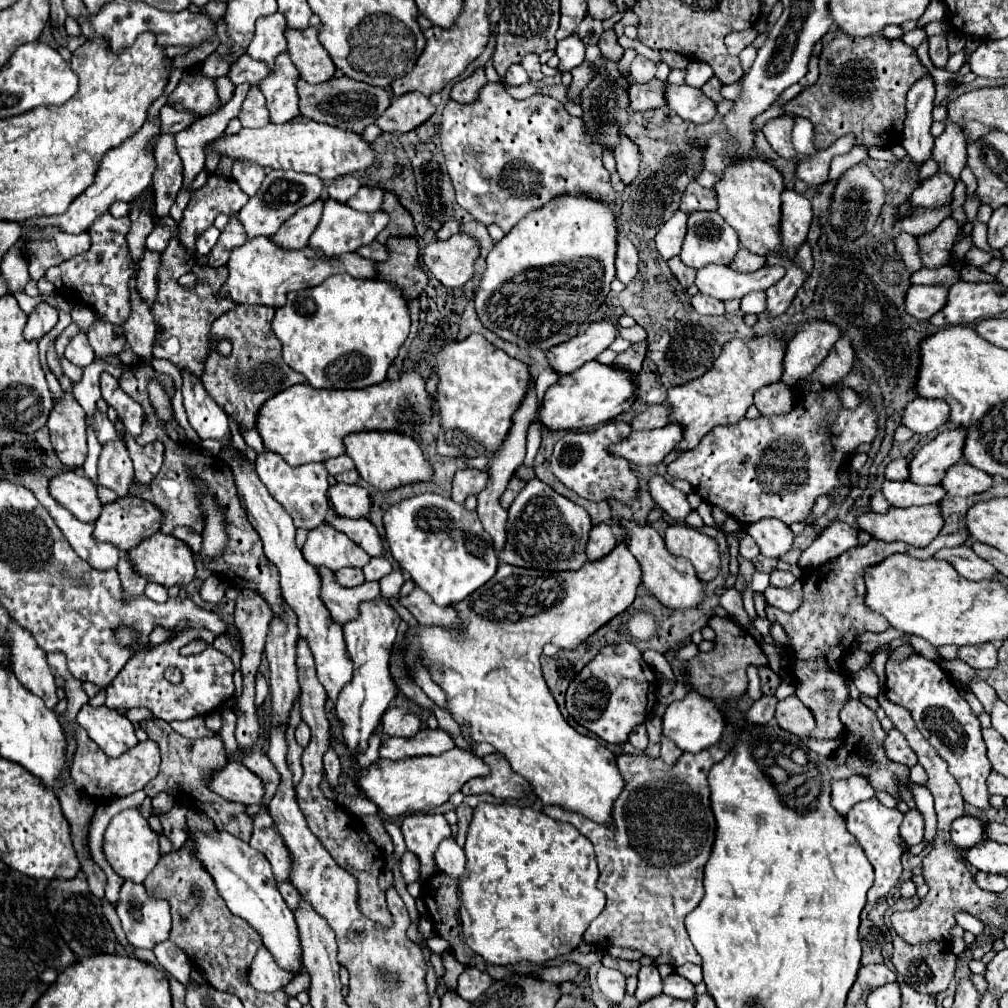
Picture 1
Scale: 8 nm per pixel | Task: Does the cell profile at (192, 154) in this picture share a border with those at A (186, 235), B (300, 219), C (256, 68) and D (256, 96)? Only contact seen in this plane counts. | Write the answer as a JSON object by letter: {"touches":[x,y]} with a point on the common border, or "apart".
{"A":{"touches":[185,207]},"B":"apart","C":{"touches":[244,82]},"D":{"touches":[244,100]}}

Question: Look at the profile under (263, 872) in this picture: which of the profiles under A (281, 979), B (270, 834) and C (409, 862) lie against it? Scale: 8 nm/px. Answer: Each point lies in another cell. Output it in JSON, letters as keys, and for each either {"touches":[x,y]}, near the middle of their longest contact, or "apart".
{"A":{"touches":[275,960]},"B":{"touches":[266,859]},"C":"apart"}

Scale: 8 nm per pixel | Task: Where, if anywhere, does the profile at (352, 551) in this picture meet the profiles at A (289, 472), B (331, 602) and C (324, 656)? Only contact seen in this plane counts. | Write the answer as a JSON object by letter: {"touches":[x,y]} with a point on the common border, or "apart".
{"A":{"touches":[317,527]},"B":{"touches":[327,567]},"C":{"touches":[306,559]}}

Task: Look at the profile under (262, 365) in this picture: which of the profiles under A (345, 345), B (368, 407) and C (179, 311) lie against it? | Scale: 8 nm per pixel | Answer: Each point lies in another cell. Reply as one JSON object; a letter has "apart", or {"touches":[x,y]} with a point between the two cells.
{"A":{"touches":[281,349]},"B":{"touches":[272,396]},"C":{"touches":[218,338]}}

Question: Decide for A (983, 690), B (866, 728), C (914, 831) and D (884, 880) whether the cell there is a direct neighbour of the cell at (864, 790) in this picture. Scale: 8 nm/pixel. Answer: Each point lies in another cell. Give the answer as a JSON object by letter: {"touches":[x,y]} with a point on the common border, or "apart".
{"A":"apart","B":{"touches":[860,775]},"C":"apart","D":{"touches":[858,802]}}

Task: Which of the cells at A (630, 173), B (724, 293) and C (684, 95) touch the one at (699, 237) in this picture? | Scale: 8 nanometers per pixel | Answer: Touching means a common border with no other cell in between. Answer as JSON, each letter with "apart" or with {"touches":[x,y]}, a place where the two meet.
{"A":"apart","B":{"touches":[713,263]},"C":"apart"}

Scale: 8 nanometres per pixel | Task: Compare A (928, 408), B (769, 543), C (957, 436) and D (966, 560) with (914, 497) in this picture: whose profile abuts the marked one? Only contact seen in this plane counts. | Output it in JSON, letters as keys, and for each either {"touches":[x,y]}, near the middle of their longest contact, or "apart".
{"A":"apart","B":"apart","C":{"touches":[921,485]},"D":"apart"}

